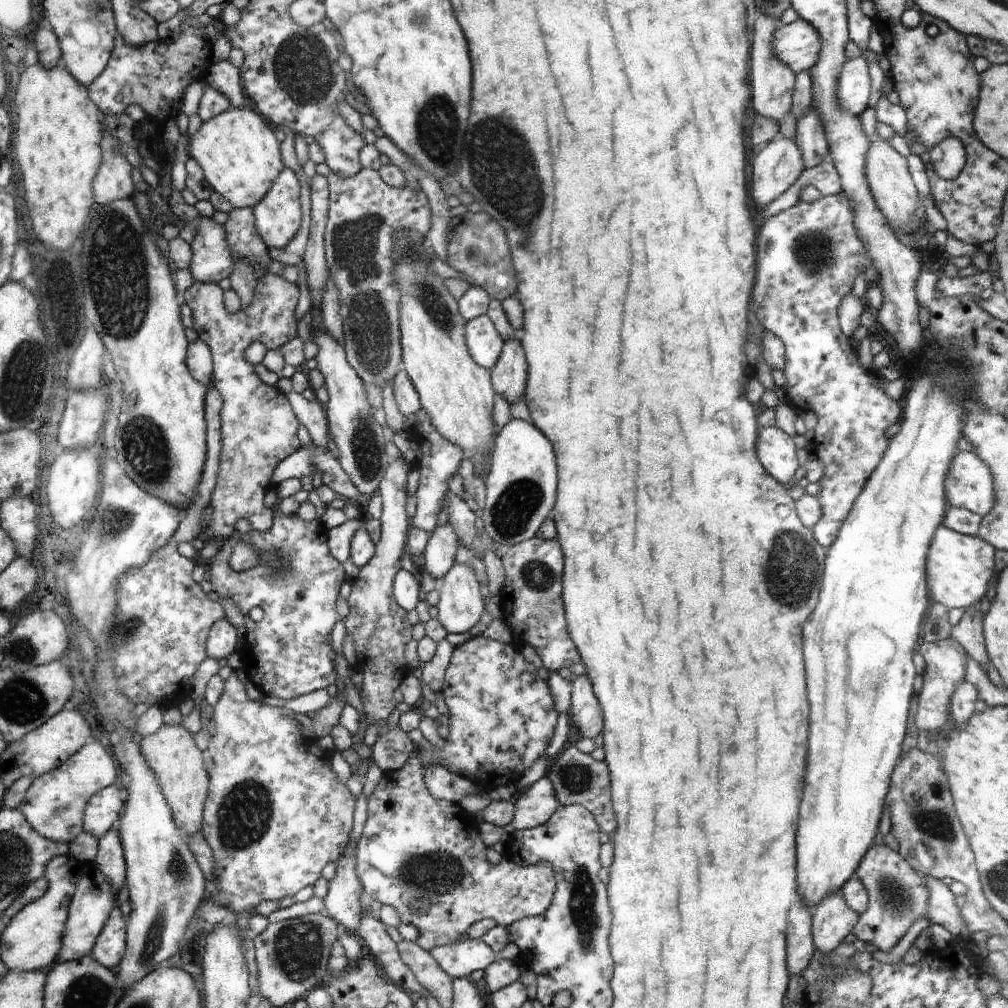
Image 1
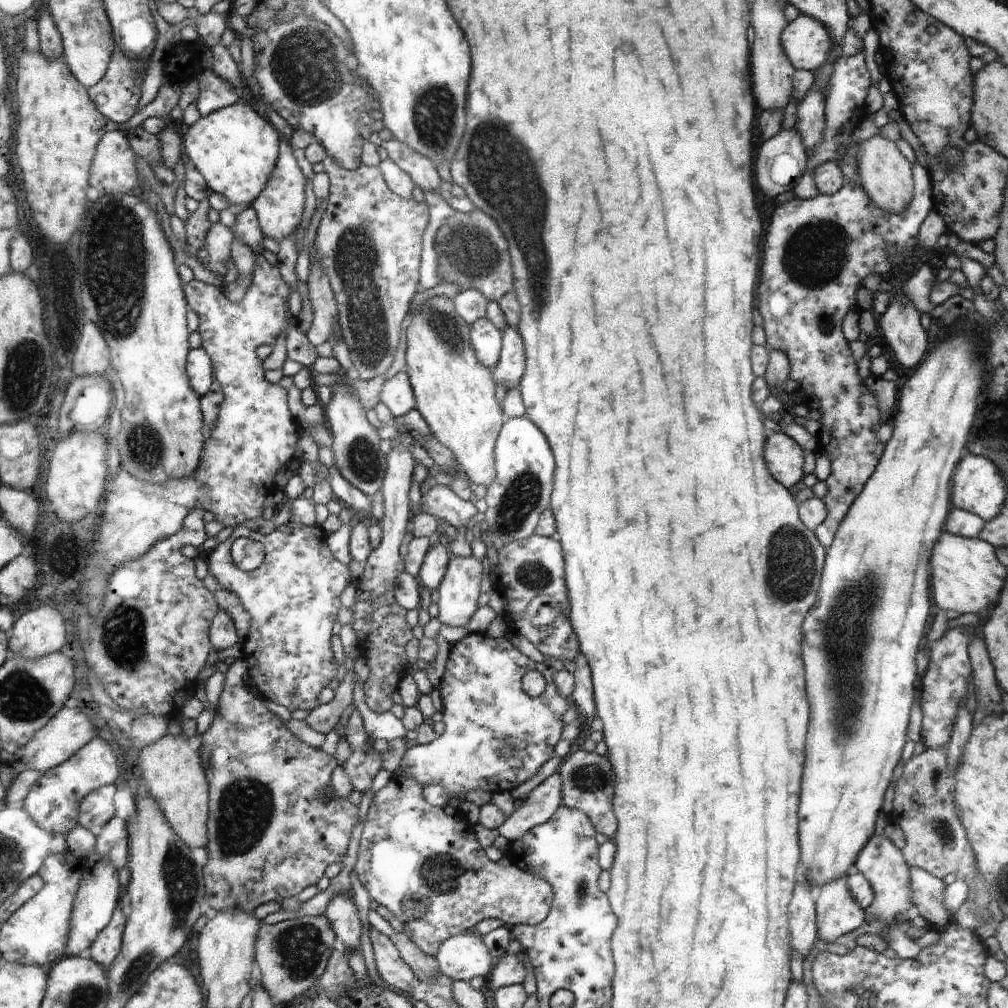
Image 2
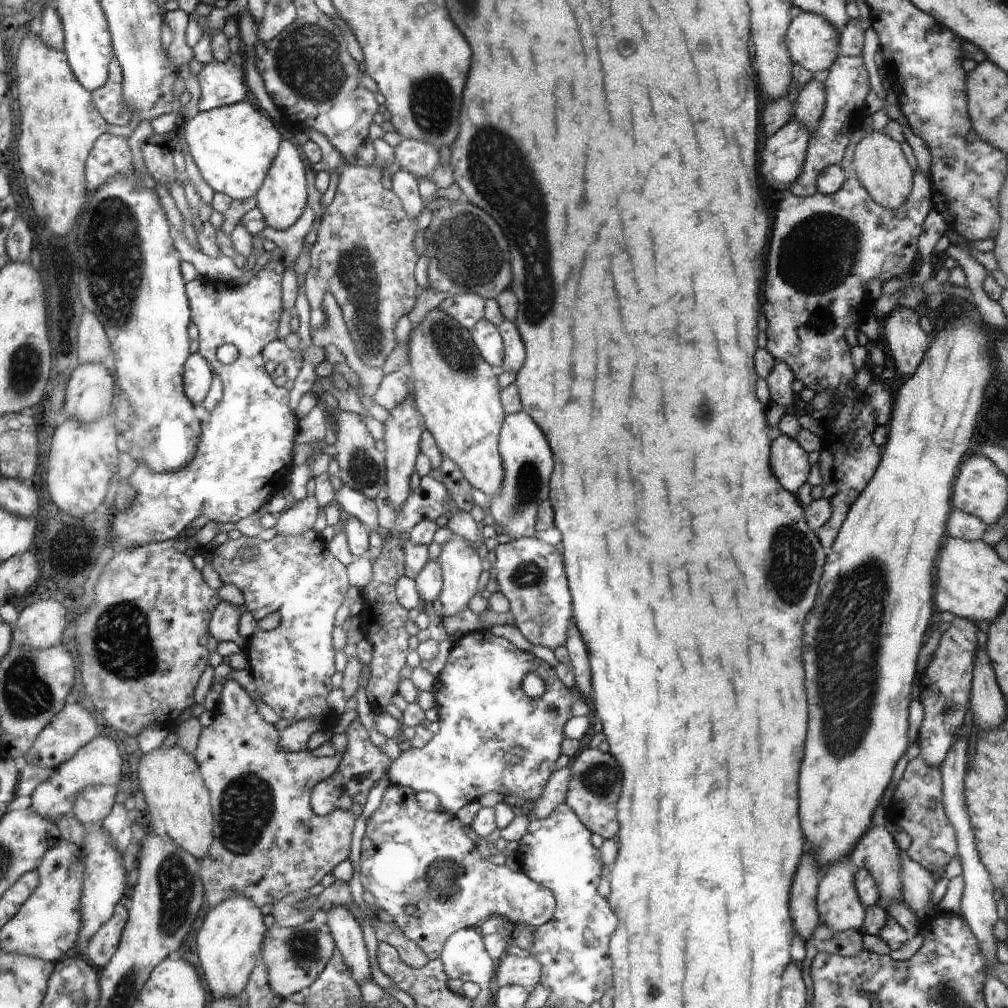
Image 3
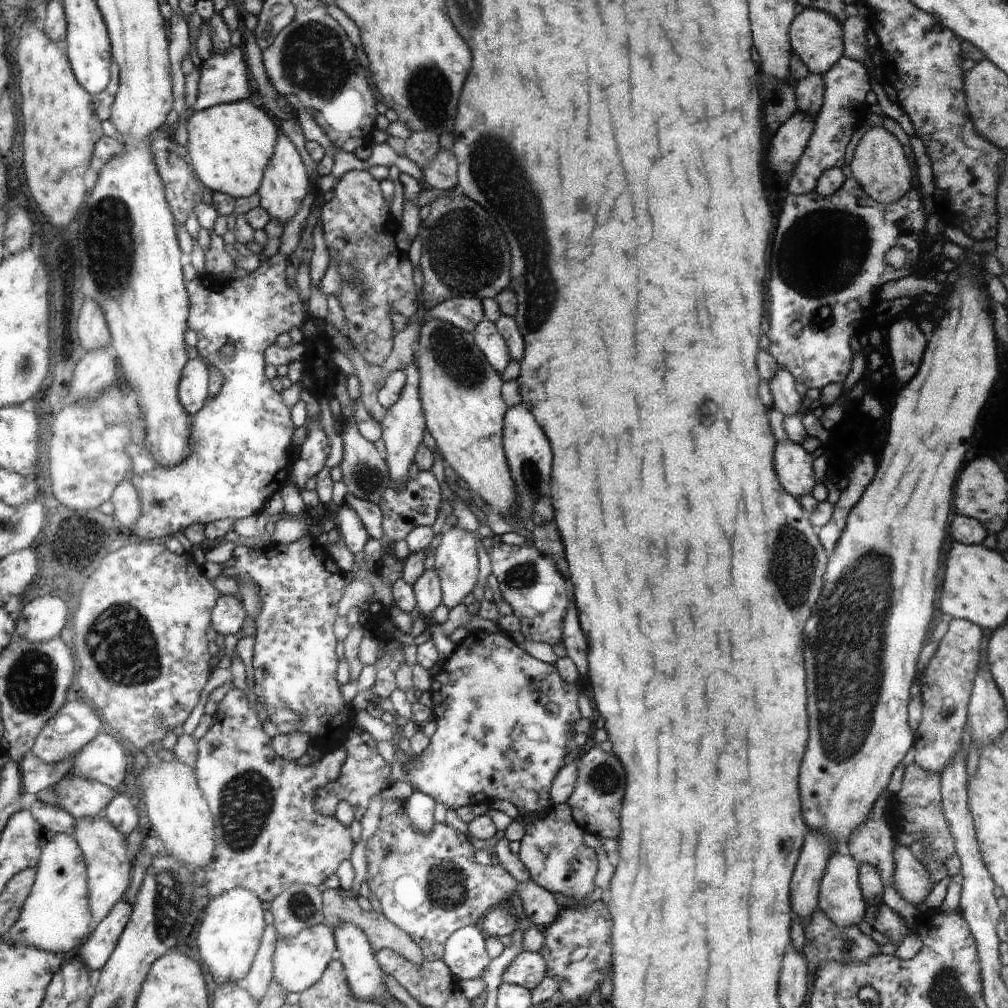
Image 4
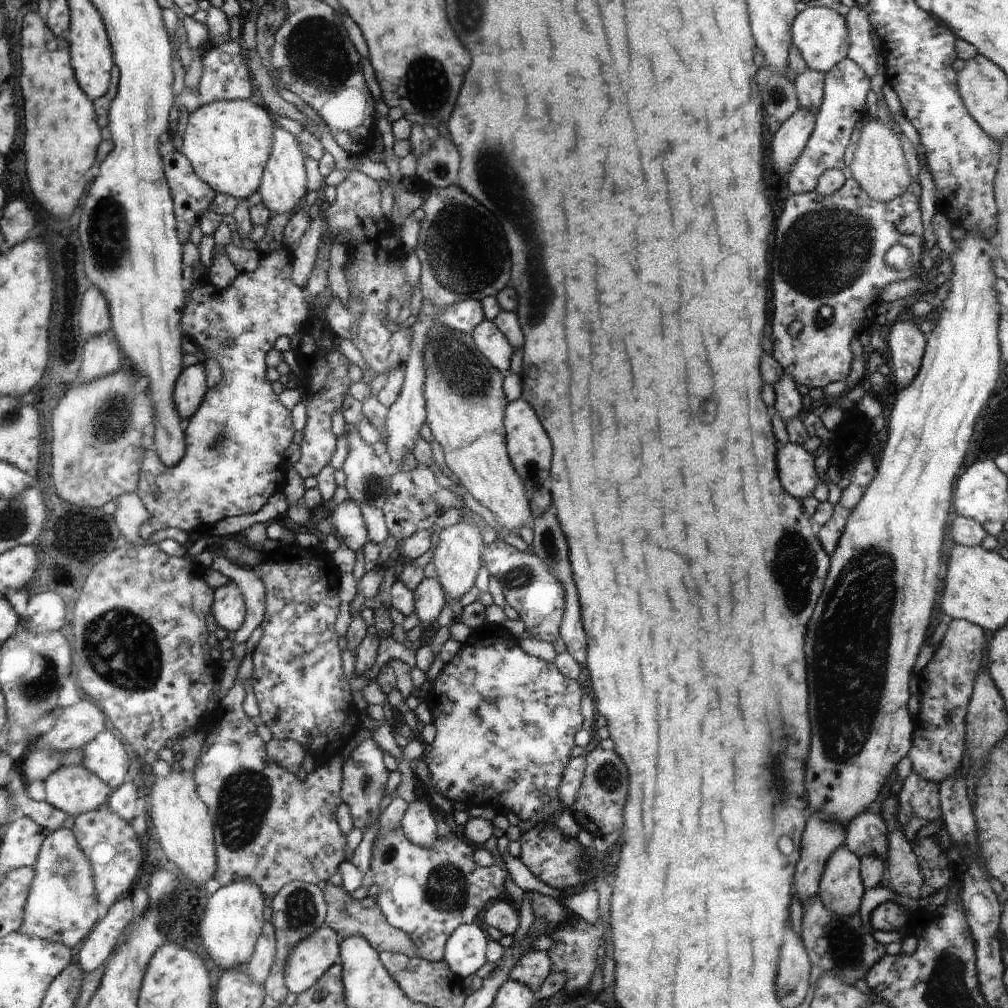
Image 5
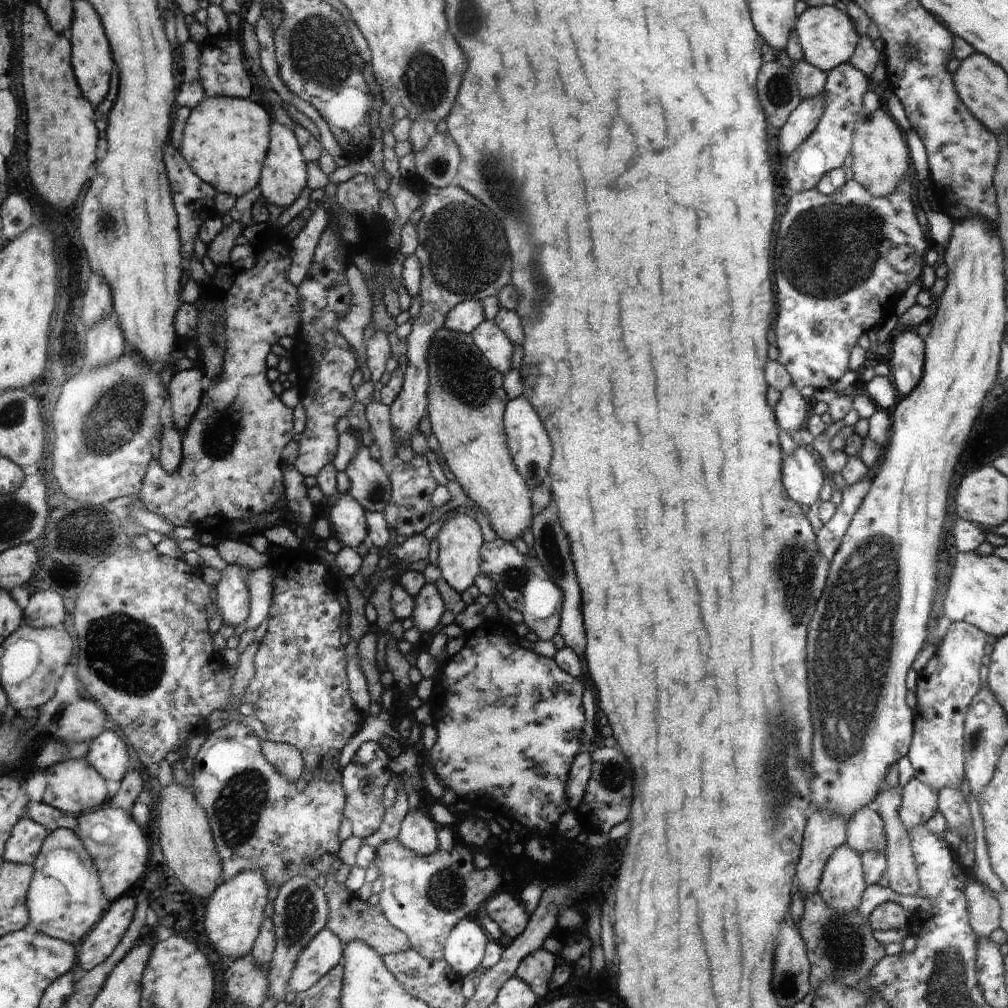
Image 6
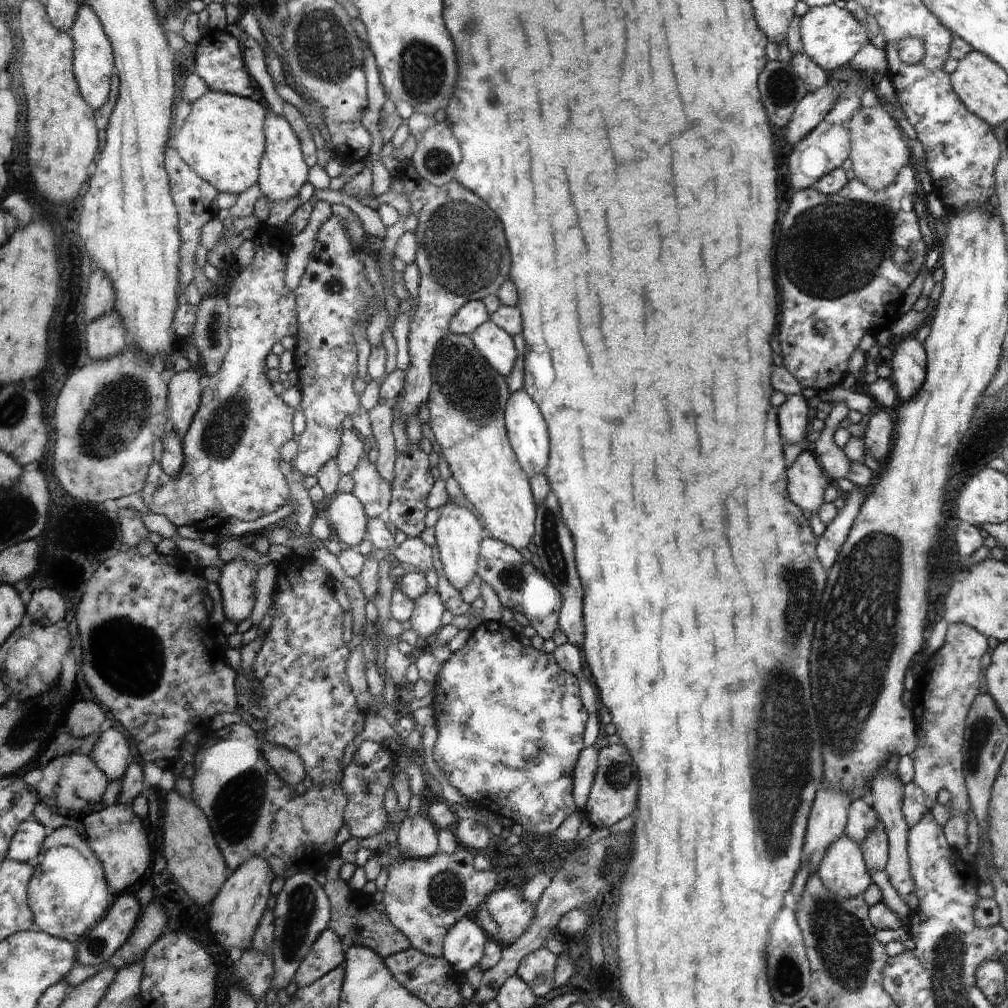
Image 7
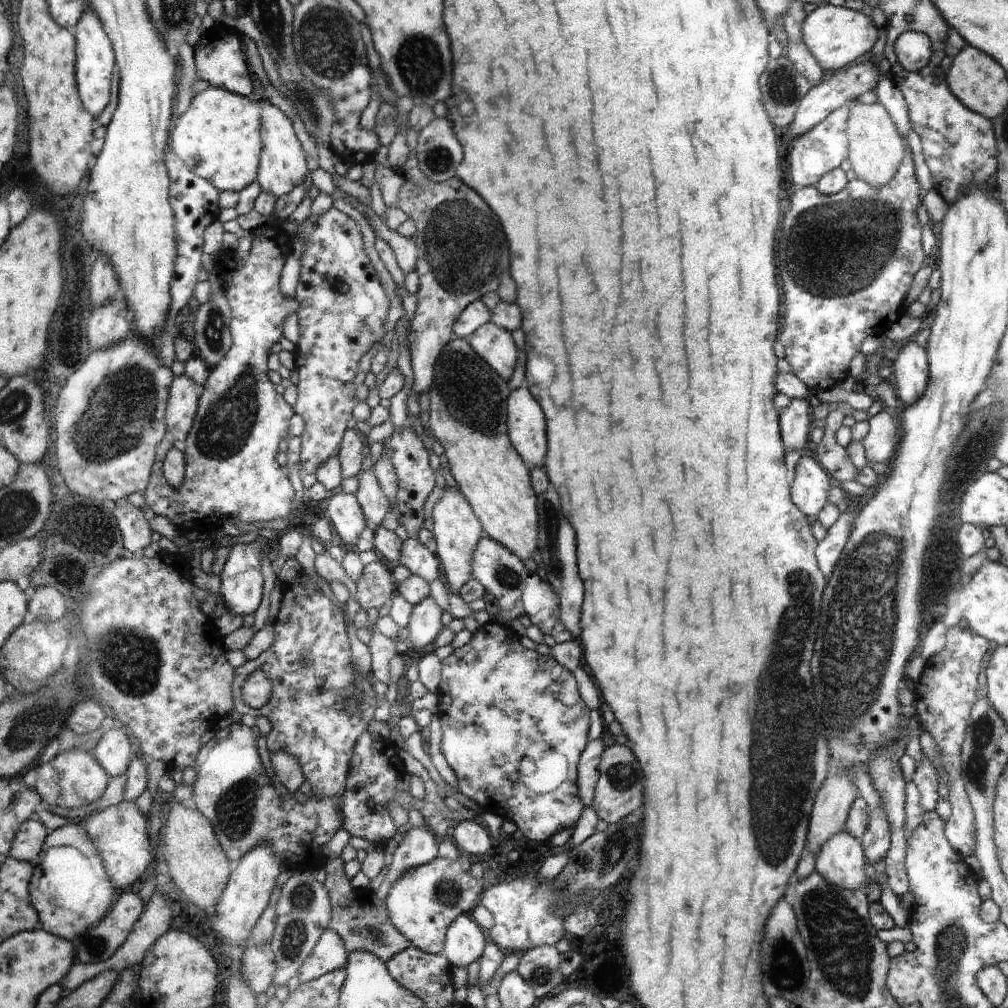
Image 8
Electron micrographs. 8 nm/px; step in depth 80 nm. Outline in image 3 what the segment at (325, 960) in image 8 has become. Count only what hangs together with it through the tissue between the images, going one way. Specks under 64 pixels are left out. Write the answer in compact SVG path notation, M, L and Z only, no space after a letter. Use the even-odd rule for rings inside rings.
M314 920L302 923L298 928L272 926L267 928L263 938L260 960L267 966L269 985L273 993L286 1000L296 992L306 991L328 966L333 953L336 952L336 941L328 924L318 924Z

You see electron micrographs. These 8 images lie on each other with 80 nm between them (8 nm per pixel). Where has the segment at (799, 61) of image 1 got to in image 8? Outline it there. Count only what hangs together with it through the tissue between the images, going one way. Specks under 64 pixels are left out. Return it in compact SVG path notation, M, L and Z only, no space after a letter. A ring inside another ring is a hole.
M824 4L807 14L801 28L801 40L806 44L808 52L816 58L821 70L829 73L844 70L861 60L874 47L878 32L879 29L866 13L846 6Z

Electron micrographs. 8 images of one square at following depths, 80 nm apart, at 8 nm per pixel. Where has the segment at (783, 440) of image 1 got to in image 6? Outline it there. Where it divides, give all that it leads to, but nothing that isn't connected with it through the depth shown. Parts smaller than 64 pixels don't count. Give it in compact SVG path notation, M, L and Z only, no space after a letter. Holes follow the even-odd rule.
M806 447L794 449L789 457L785 458L784 471L786 471L784 485L791 499L806 508L818 501L818 492L824 482L824 476L812 452L808 452Z

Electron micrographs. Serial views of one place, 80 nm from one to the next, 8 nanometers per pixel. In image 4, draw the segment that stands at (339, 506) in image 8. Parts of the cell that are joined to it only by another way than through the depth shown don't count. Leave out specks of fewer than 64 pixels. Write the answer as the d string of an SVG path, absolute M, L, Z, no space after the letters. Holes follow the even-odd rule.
M342 504L335 518L336 527L339 529L339 536L346 543L348 550L353 555L358 555L364 550L368 539L368 531L361 518L354 512L352 507Z

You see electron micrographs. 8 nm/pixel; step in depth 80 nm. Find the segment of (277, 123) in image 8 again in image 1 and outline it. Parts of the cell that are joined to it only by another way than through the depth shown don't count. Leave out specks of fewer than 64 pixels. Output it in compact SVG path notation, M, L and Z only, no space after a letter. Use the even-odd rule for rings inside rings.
M282 168L281 175L272 182L270 190L253 207L253 212L256 214L258 234L262 236L267 247L282 250L296 236L300 228L300 216L302 216L300 214L300 182L290 168Z

